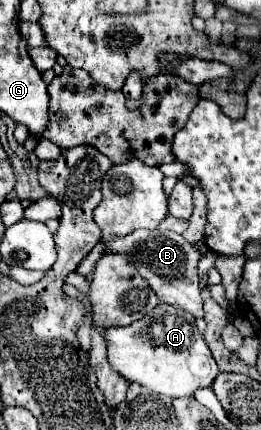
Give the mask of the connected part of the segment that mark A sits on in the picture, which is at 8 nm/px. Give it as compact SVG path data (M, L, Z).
M164 303L158 305L148 317L142 317L140 321L134 321L132 325L104 329L104 339L106 339L106 347L108 347L108 363L112 365L112 369L116 369L116 373L124 375L126 381L130 381L130 383L138 381L142 387L150 389L152 393L160 393L160 395L166 395L172 399L174 397L192 397L196 389L212 385L212 381L220 373L206 341L202 339L202 333L198 331L198 327L194 323L194 317L172 305L164 305Z

